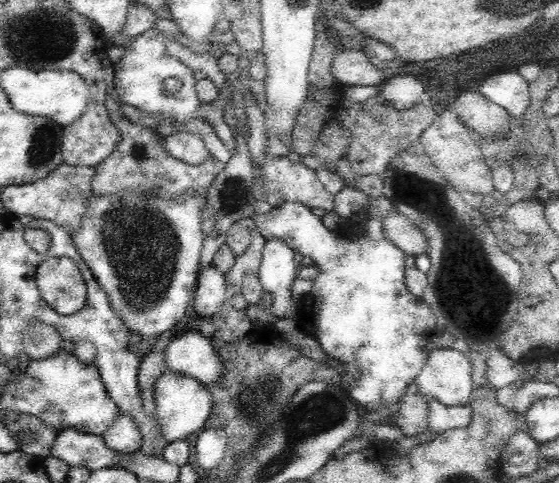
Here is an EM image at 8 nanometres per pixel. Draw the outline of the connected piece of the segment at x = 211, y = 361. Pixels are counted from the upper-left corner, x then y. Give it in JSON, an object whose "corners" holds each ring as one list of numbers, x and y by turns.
{"corners":[[197,330,174,338,164,351,167,368,177,374,192,376,207,386,223,376,223,361,212,339]]}

